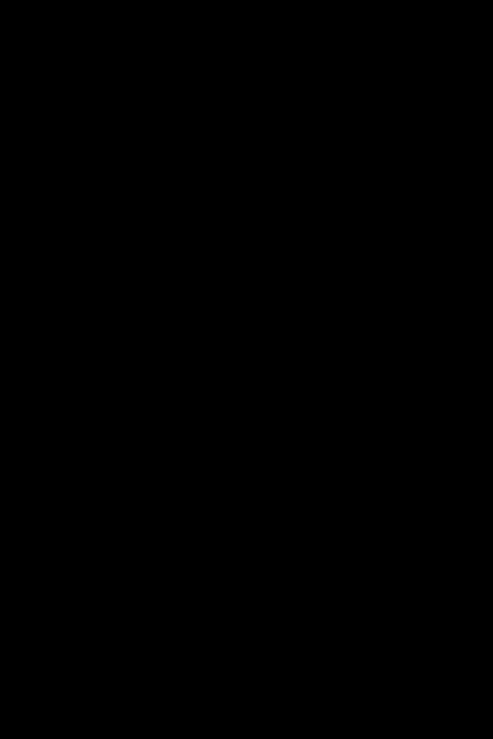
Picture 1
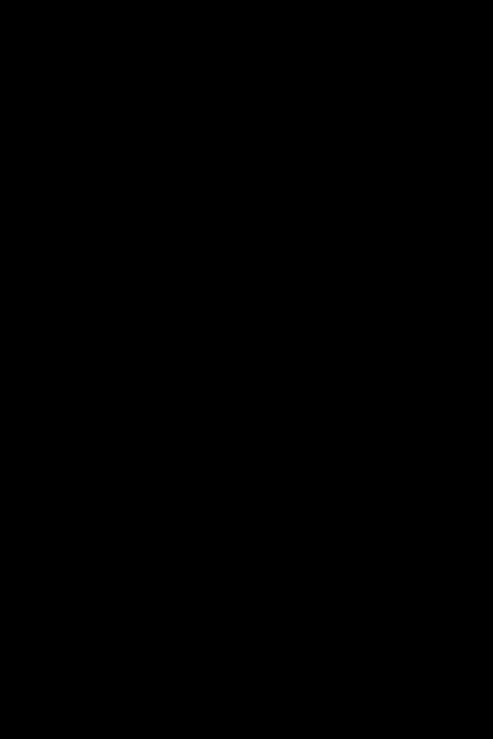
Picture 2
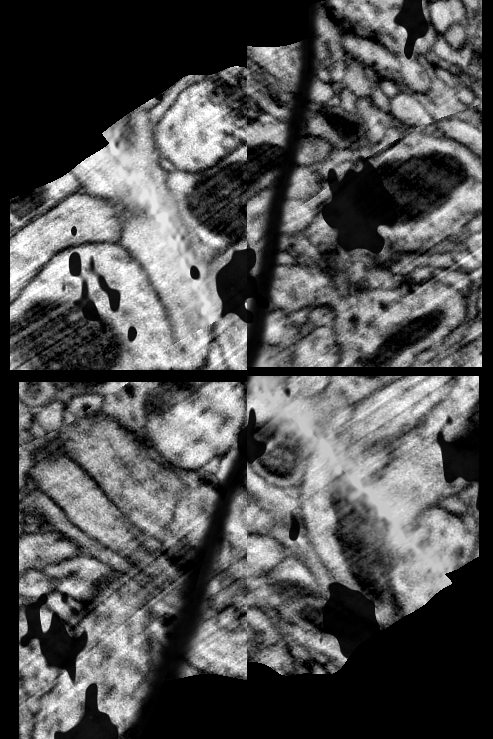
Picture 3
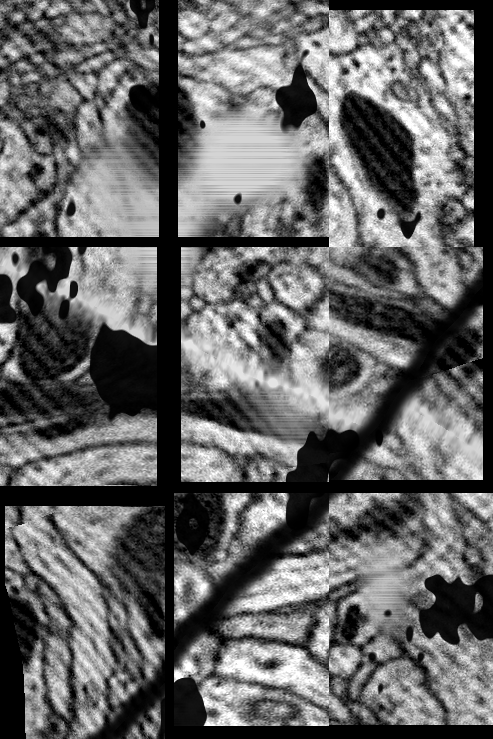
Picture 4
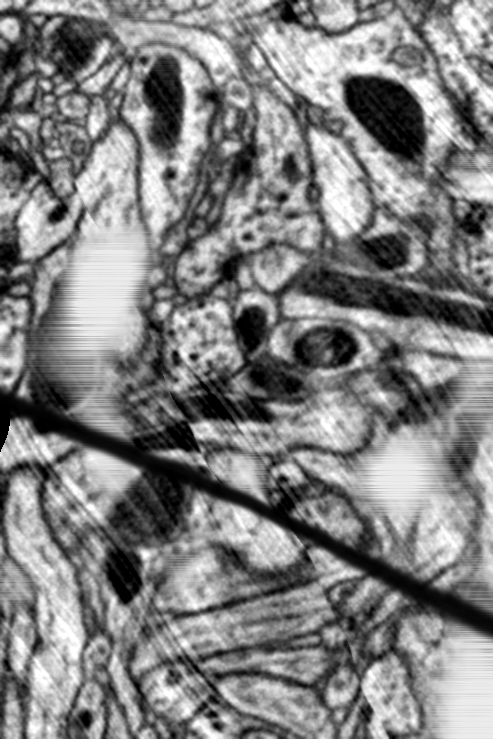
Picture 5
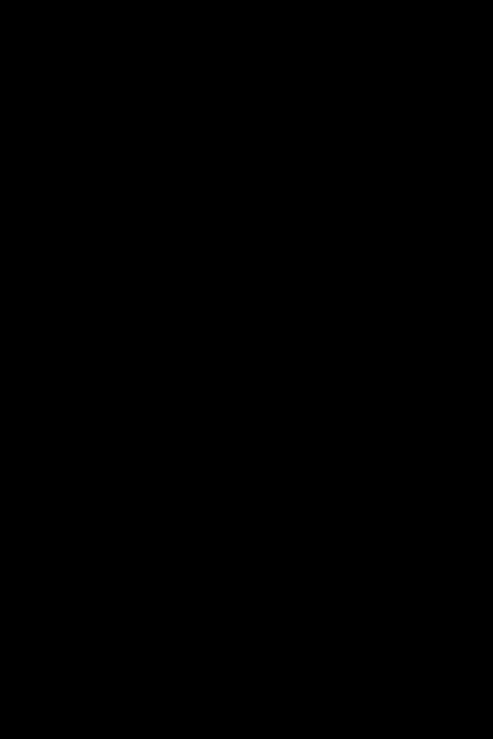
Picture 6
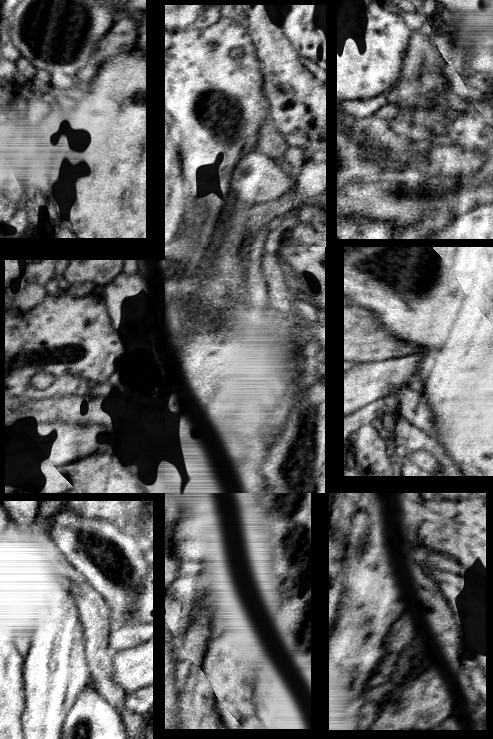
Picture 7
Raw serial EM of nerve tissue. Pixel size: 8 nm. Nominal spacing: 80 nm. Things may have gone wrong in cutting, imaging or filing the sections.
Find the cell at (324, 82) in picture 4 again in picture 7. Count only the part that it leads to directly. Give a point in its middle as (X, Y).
(220, 101)

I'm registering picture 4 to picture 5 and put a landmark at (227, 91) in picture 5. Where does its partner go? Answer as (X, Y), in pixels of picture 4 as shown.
(251, 102)

